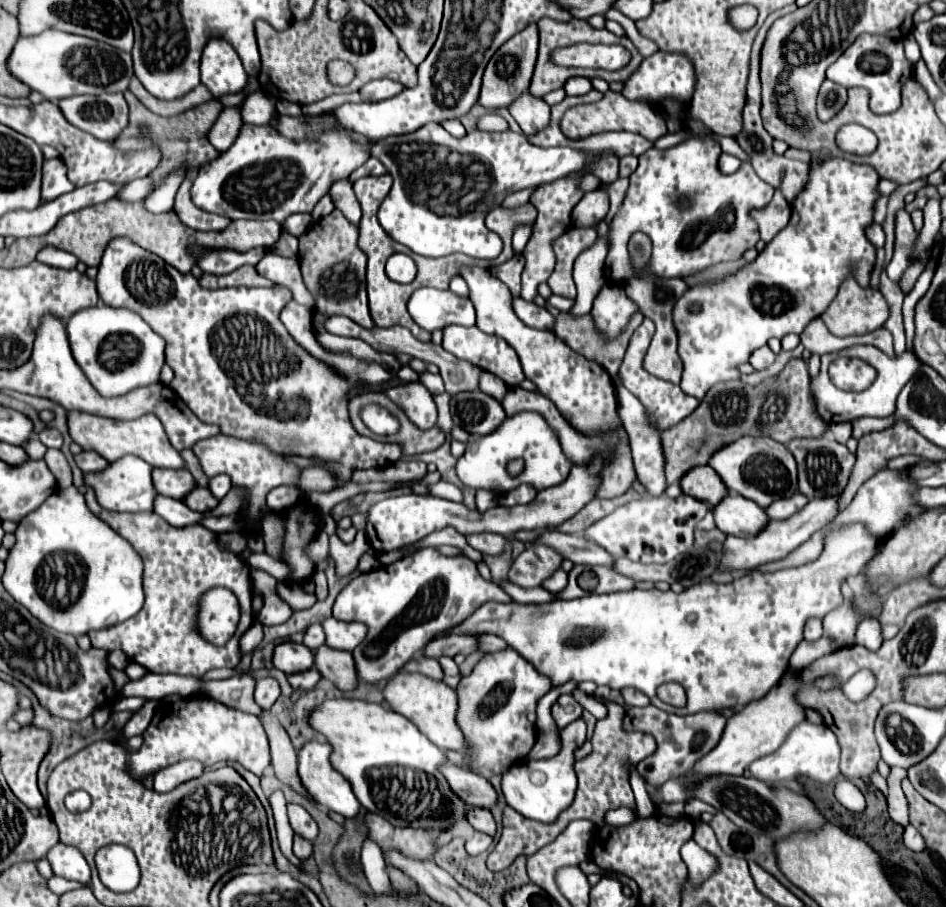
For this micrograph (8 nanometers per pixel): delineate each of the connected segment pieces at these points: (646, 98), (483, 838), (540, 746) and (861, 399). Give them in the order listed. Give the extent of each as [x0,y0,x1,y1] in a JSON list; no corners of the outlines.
[[622,51,696,111],[466,833,492,855],[526,681,578,759],[812,345,922,423]]

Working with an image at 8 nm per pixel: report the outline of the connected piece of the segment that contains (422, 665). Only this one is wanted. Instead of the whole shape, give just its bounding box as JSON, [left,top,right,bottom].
[402,659,444,681]

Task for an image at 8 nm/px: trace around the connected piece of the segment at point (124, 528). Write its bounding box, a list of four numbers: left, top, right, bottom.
[86,487,254,677]

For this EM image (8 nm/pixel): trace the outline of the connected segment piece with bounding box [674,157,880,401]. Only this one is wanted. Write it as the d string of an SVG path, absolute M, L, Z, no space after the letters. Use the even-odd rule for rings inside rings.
M824 159L812 161L808 171L808 183L792 201L792 219L790 223L766 245L758 259L736 275L726 277L720 283L690 287L686 297L674 305L674 323L678 327L678 353L684 361L682 373L682 391L702 401L710 387L724 381L740 381L740 365L748 363L752 353L758 347L764 347L768 339L796 333L800 335L806 325L820 317L828 305L834 301L842 279L848 273L854 273L860 287L870 287L870 273L876 263L876 247L868 241L866 229L874 223L874 205L880 197L878 193L880 175L870 165L858 165L846 159ZM698 303L700 309L692 311L690 307Z

